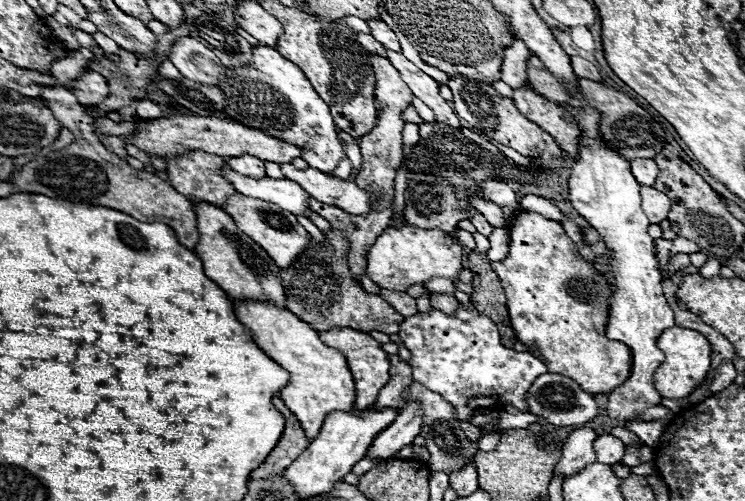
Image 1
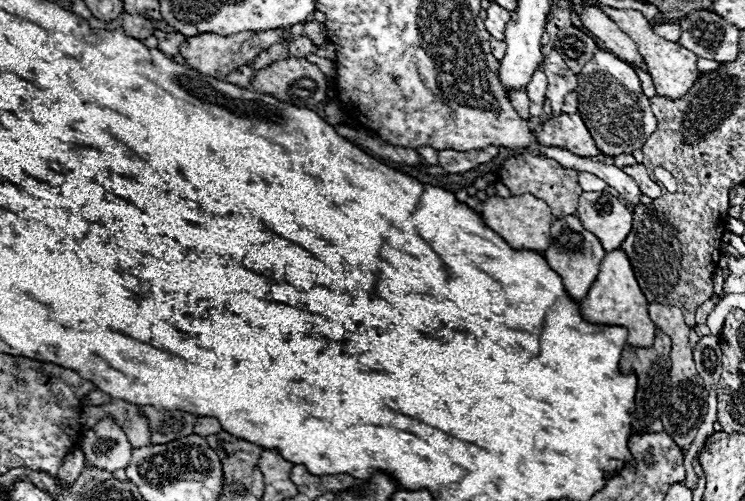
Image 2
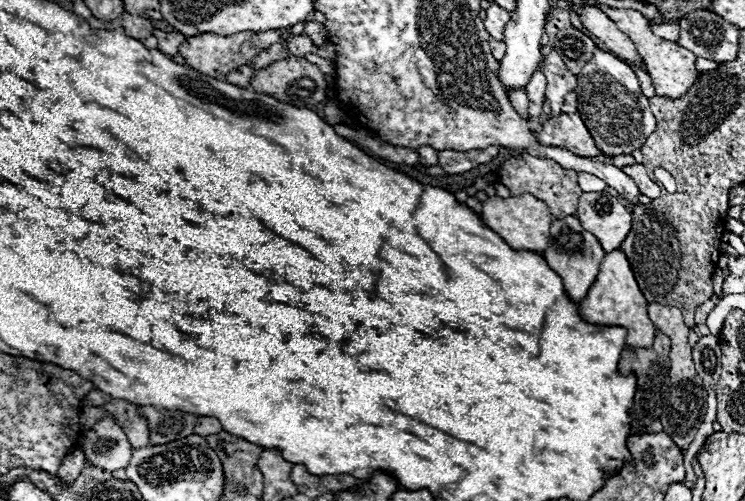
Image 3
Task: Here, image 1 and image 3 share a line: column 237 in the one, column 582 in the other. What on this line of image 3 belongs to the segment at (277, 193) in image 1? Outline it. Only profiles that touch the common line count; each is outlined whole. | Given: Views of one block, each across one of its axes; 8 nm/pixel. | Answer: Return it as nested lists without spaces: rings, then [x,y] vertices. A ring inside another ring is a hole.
[[[578,174],[578,184],[584,192],[602,192],[606,188],[606,182],[596,178],[594,174]]]

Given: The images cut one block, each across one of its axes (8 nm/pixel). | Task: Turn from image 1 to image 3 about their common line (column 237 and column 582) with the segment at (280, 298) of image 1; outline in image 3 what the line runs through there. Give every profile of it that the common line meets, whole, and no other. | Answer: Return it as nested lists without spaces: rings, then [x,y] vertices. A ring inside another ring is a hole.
[[[566,216],[566,218],[554,220],[550,226],[550,238],[552,238],[550,248],[546,248],[542,252],[542,256],[546,258],[548,266],[556,274],[560,274],[560,278],[564,280],[564,288],[566,288],[568,296],[574,302],[580,302],[588,294],[594,278],[598,276],[600,262],[606,256],[606,252],[600,248],[602,244],[598,242],[596,236],[592,236],[590,232],[584,232],[584,228],[576,216]]]

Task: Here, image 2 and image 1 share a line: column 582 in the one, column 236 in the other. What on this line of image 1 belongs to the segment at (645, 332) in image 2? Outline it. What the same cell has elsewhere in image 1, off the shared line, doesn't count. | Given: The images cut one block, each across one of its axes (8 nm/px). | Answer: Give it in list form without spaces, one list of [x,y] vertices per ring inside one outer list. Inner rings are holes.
[[[232,300],[232,308],[236,318],[254,332],[256,344],[282,368],[288,370],[290,380],[284,388],[280,388],[280,396],[284,404],[292,410],[292,414],[302,424],[308,438],[314,438],[328,416],[328,412],[354,410],[354,380],[348,370],[346,358],[320,342],[318,332],[312,330],[306,322],[302,322],[290,310],[276,306],[274,302],[262,300]]]

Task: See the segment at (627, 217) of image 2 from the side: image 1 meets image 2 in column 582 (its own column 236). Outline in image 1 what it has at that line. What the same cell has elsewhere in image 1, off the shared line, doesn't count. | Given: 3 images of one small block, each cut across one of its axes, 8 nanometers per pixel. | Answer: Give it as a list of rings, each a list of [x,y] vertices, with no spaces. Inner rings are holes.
[[[232,194],[228,196],[228,200],[220,206],[224,212],[228,212],[232,216],[232,220],[236,222],[236,226],[250,236],[256,244],[260,244],[260,248],[266,250],[266,254],[274,260],[274,264],[278,264],[280,268],[286,268],[288,264],[292,264],[292,260],[304,250],[308,248],[310,242],[310,234],[302,228],[302,224],[296,220],[294,214],[284,212],[282,208],[276,208],[276,204],[268,204],[264,200],[252,200],[248,196],[240,196],[240,194]]]

